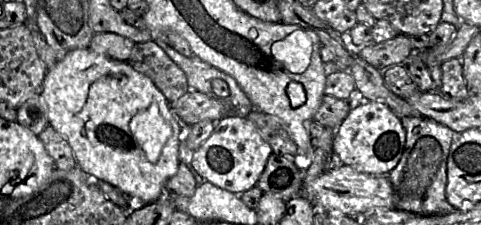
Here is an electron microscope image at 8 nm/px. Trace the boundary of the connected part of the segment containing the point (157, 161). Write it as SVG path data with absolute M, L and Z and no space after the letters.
M89 48L73 50L57 61L55 66L47 70L43 80L40 97L45 103L45 111L49 125L52 126L69 143L76 158L77 166L85 173L106 181L125 194L148 204L157 201L165 192L165 184L179 168L180 143L189 135L188 125L183 125L176 116L163 93L144 74L135 70L128 62L119 62L98 54Z

